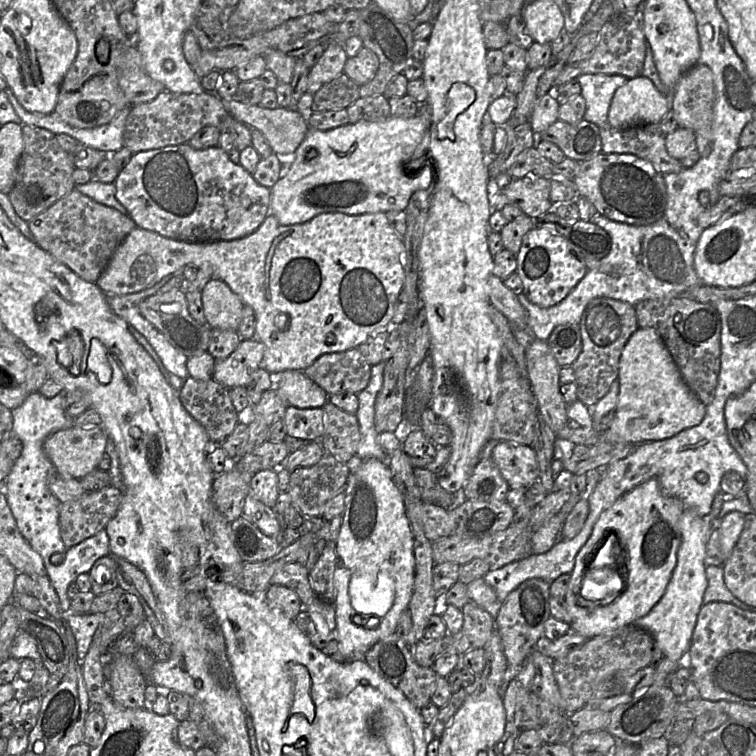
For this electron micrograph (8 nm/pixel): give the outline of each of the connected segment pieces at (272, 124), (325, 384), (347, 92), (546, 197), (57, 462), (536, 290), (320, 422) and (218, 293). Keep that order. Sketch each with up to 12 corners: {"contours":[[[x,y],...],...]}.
{"contours":[[[222,102],[259,130],[275,154],[296,152],[308,133],[297,109]],[[357,348],[321,355],[303,372],[329,396],[358,394],[371,365]],[[345,73],[313,94],[312,112],[347,108],[360,86]],[[551,178],[513,179],[503,202],[538,219],[556,206]],[[73,425],[43,449],[56,471],[80,479],[98,468],[108,436]],[[523,237],[516,273],[531,303],[560,303],[587,271],[567,238]],[[288,406],[287,435],[320,440],[323,408]],[[218,278],[200,292],[207,326],[238,330],[241,298]]]}

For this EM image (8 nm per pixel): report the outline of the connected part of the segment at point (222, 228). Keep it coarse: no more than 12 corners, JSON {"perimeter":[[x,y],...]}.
{"perimeter":[[218,145],[133,153],[114,181],[136,227],[253,233],[260,185]]}

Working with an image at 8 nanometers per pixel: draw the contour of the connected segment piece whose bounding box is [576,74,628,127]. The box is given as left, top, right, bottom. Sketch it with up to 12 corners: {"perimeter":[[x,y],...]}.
{"perimeter":[[622,75],[578,77],[586,102],[584,120],[607,122]]}

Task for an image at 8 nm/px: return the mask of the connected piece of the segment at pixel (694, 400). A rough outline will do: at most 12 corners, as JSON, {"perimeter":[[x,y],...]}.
{"perimeter":[[653,328],[620,357],[609,428],[566,425],[584,446],[641,444],[697,426],[706,406]]}

